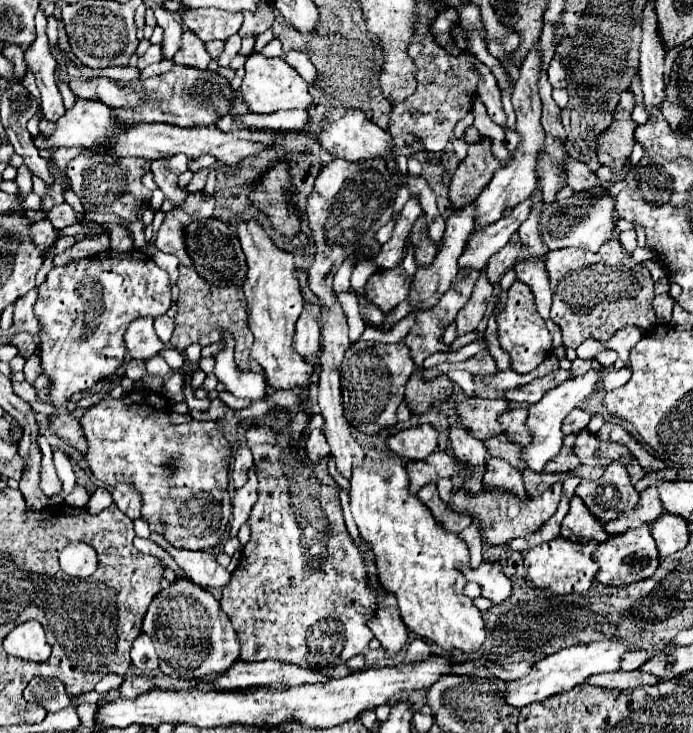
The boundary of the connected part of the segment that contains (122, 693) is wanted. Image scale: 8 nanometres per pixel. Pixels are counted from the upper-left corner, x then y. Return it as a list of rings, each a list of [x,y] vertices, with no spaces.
[[[131,676],[125,678],[125,682],[119,688],[119,698],[127,700],[127,698],[137,698],[141,692],[147,692],[149,688],[153,688],[151,678],[147,676]]]

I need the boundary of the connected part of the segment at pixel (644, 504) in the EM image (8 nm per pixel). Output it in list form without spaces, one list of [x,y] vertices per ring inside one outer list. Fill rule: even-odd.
[[[651,486],[647,488],[641,496],[639,496],[639,504],[637,508],[633,508],[631,512],[627,512],[625,516],[621,516],[621,520],[611,522],[609,526],[605,526],[605,532],[609,536],[615,534],[623,534],[629,528],[639,528],[643,524],[651,524],[661,516],[661,500],[657,500],[657,488]]]

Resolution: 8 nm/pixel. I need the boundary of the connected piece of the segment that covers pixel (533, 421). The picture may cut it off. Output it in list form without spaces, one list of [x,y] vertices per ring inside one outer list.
[[[587,372],[585,376],[577,376],[573,380],[567,380],[563,382],[561,386],[553,388],[551,392],[547,392],[537,404],[531,404],[529,406],[529,418],[527,418],[527,430],[529,430],[529,436],[531,436],[531,442],[523,448],[523,454],[521,454],[521,460],[527,464],[527,470],[533,470],[533,472],[541,472],[543,466],[559,454],[561,450],[561,442],[563,442],[563,432],[561,432],[561,422],[565,420],[565,416],[577,408],[583,400],[589,398],[595,382],[601,378],[601,372]]]

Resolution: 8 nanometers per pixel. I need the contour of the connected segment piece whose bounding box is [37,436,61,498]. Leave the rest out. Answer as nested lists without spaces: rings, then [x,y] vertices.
[[[39,436],[37,440],[39,448],[41,448],[41,454],[43,454],[43,460],[41,460],[41,490],[45,492],[47,498],[53,498],[57,494],[61,494],[61,480],[55,472],[55,466],[53,466],[53,452],[49,448],[49,442],[45,436]]]

